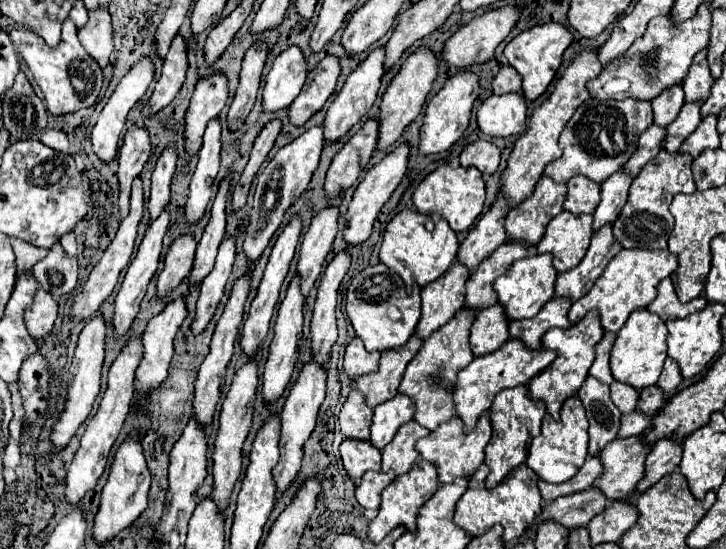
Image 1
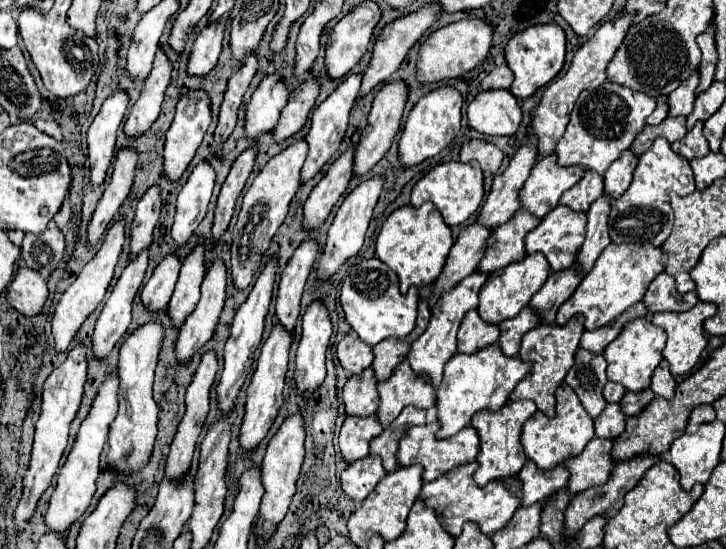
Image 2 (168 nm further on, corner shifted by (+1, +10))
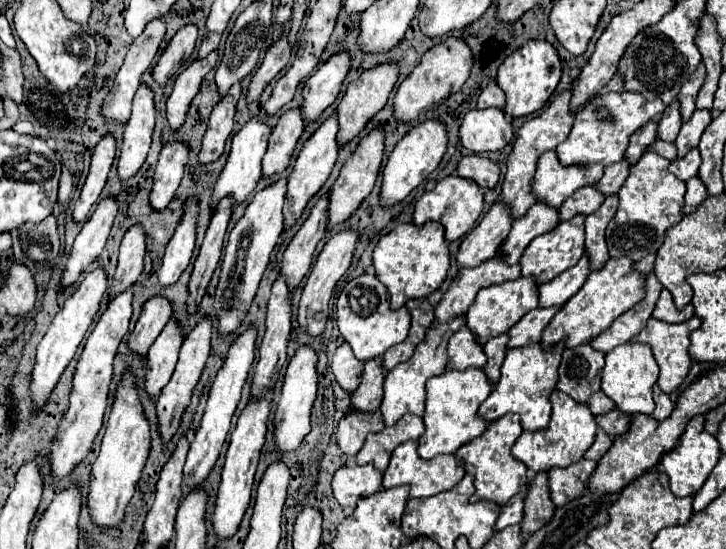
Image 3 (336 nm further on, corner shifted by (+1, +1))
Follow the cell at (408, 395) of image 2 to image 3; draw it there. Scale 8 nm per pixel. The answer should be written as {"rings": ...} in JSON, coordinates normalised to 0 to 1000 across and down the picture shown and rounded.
{"rings":[[[628,576],[623,587],[612,587],[612,590],[595,590],[584,612],[584,619],[573,630],[570,648],[548,667],[543,667],[534,681],[532,681],[532,696],[529,696],[529,729],[526,729],[526,758],[532,776],[543,776],[556,754],[567,750],[573,758],[584,754],[584,732],[587,732],[587,692],[595,685],[603,685],[614,674],[614,623],[620,619],[620,608],[631,605],[634,597],[639,597],[642,587],[636,576]]]}

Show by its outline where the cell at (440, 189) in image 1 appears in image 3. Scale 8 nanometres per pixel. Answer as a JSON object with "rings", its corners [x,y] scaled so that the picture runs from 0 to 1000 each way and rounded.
{"rings":[[[614,321],[612,328],[606,328],[601,335],[598,346],[587,350],[573,368],[570,408],[581,412],[590,401],[606,404],[612,412],[612,419],[614,419],[614,437],[623,441],[623,437],[631,437],[631,434],[636,434],[639,426],[645,426],[650,419],[650,412],[656,408],[656,401],[664,390],[664,379],[667,379],[667,353],[664,353],[664,346],[661,346],[661,339],[656,332],[639,328],[634,321]]]}

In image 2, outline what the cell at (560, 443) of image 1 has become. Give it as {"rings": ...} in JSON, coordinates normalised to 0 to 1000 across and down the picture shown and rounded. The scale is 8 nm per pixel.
{"rings":[[[774,698],[766,712],[766,760],[755,760],[747,749],[738,749],[725,770],[719,785],[719,814],[730,840],[741,847],[741,854],[763,854],[766,847],[774,847],[777,840],[793,832],[807,814],[807,803],[818,792],[818,767],[813,767],[810,752],[804,749],[799,727],[793,716]]]}

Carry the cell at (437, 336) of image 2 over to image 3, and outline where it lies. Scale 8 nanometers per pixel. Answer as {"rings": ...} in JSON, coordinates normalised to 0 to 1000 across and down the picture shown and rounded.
{"rings":[[[691,466],[667,474],[661,485],[653,488],[634,488],[631,503],[623,510],[617,532],[612,536],[612,543],[601,561],[598,587],[603,590],[617,587],[628,576],[639,576],[647,554],[653,550],[658,528],[711,506],[716,506],[716,488],[697,481]]]}

